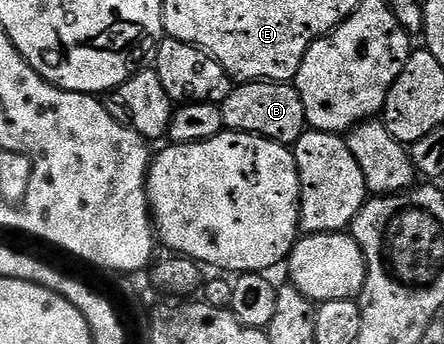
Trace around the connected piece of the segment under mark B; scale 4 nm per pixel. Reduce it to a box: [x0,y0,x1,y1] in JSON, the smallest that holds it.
[220,81,308,147]

